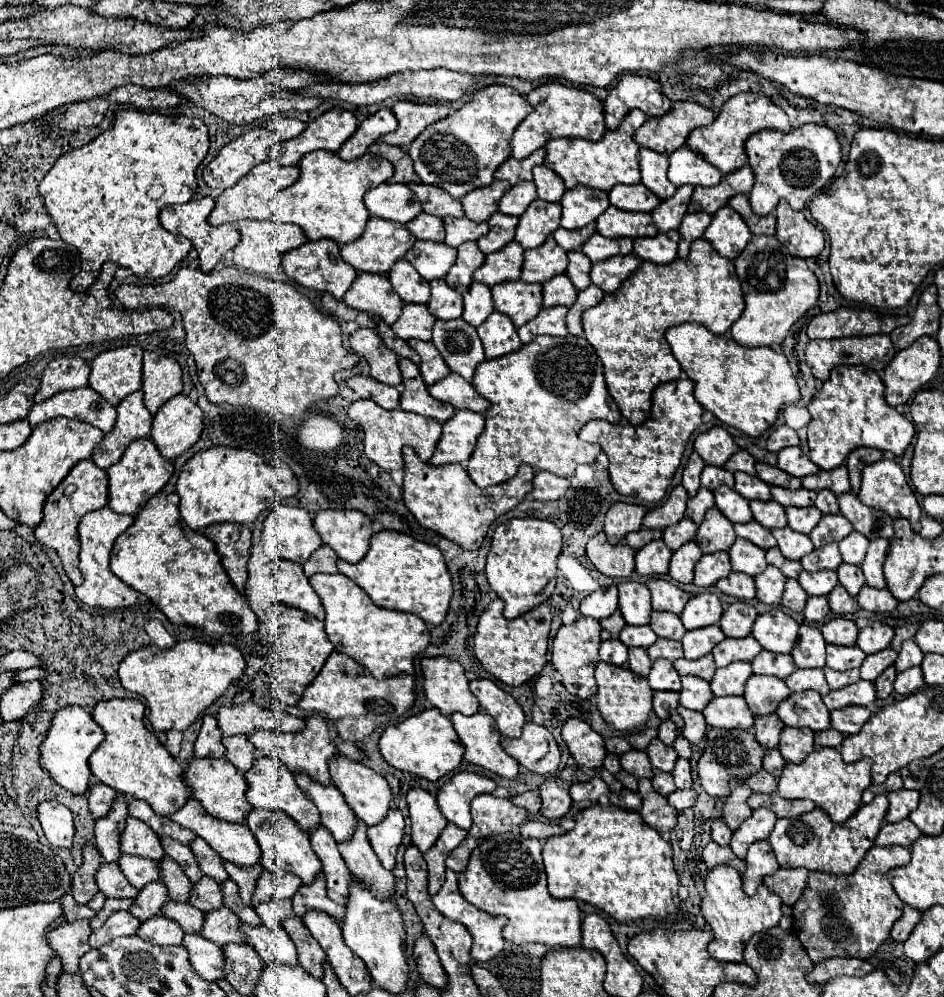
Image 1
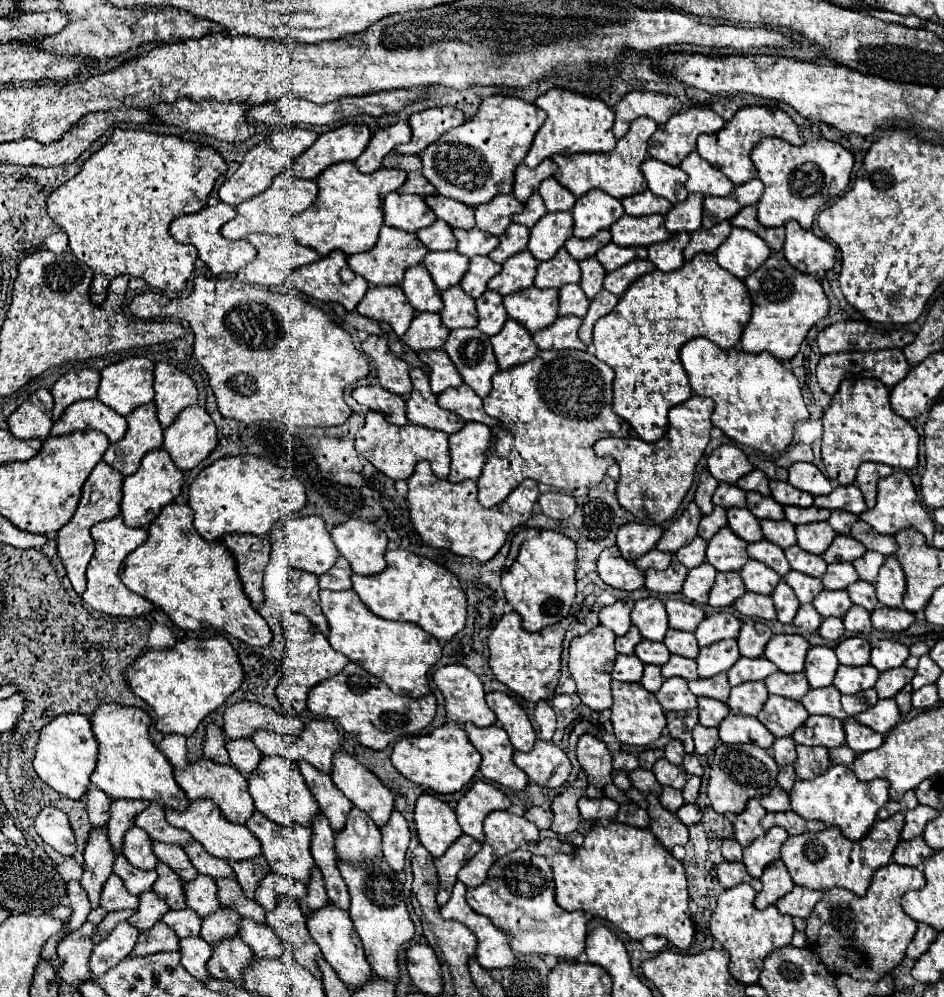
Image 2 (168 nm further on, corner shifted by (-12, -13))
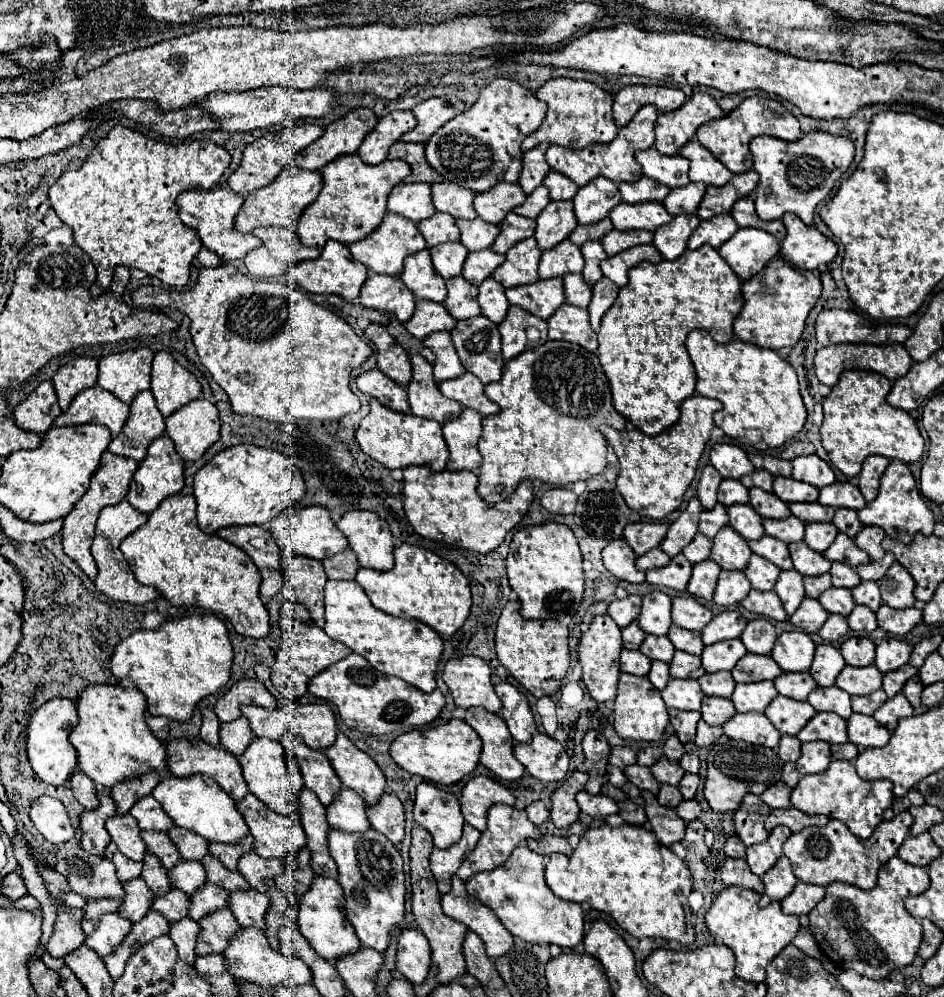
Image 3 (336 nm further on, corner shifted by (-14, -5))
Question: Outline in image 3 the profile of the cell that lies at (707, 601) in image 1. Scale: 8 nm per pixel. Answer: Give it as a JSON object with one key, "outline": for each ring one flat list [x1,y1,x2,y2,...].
{"outline":[[726,610,714,616,714,620,702,630,702,640,706,646,710,646,722,640,738,638,744,628,746,628,746,620,742,618,742,614,738,610]]}

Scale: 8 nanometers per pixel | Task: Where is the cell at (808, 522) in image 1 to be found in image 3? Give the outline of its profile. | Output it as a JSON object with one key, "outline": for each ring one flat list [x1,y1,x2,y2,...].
{"outline":[[806,524,804,542,816,552,824,552,834,542,836,534,838,530,832,524]]}

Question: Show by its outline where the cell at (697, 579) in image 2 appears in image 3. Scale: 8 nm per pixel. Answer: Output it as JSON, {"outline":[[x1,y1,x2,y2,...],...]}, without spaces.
{"outline":[[704,560,702,564,694,566,692,578,690,578,686,590,692,596,712,600,714,588,716,588,716,582,718,582,718,574,720,574,720,566,714,560]]}

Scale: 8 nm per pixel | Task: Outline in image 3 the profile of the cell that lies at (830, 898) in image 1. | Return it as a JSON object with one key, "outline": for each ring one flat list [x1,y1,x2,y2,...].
{"outline":[[894,856,880,868,878,882,872,890,860,890,844,882,826,886,826,898,808,914,810,932,820,950,840,970,856,970,874,980,886,978,892,970,912,964,922,942,922,926,904,908,906,896,918,896,928,888,928,872]]}

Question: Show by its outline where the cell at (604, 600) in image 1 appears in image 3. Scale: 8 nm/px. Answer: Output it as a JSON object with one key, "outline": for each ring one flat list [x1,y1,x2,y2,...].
{"outline":[[628,596,624,600,614,600,608,606,608,616,620,626,626,628,632,620,638,618,640,614,640,606,642,606,642,598,640,596]]}

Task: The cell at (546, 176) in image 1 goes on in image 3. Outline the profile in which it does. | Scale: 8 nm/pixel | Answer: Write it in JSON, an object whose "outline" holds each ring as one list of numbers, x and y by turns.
{"outline":[[550,170,548,176,544,178,544,186,550,190,552,200,572,200,578,192,578,186,570,178,554,170]]}

